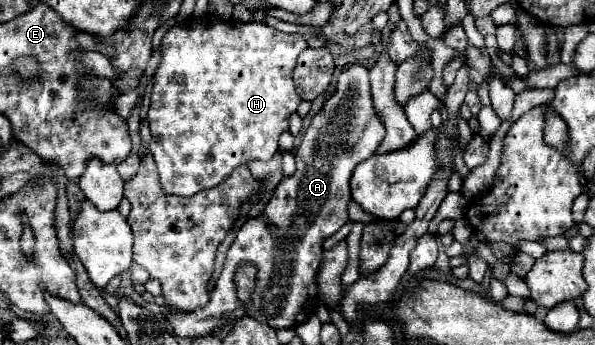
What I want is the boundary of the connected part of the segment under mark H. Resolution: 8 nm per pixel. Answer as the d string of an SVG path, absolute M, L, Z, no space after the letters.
M191 17L191 19L185 19L183 23L179 25L173 25L165 37L163 37L163 43L161 43L161 61L159 61L159 67L153 75L153 89L151 89L151 107L149 107L149 131L151 131L151 143L149 143L149 153L153 155L155 159L155 165L159 169L159 175L161 175L161 183L163 183L163 191L167 191L169 195L183 195L183 197L189 197L189 195L195 195L203 189L211 189L211 187L217 187L221 185L237 167L253 161L253 159L261 159L261 161L269 161L277 149L279 149L279 135L283 131L289 129L289 117L293 113L297 113L297 107L301 103L301 97L297 95L295 91L295 83L293 83L293 69L295 69L295 63L297 63L297 57L299 53L307 49L307 43L301 35L287 35L287 33L281 33L273 27L267 27L265 23L241 23L241 21L235 21L235 19L217 19L217 17L205 17L205 19L199 19L199 17Z

